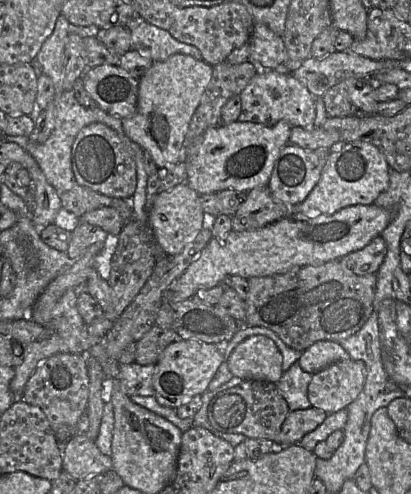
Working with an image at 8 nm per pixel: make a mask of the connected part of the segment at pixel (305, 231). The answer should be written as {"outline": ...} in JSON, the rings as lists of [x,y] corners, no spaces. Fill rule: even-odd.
{"outline":[[[374,203],[357,204],[344,207],[331,215],[320,214],[316,217],[294,212],[262,228],[249,231],[232,230],[224,240],[212,237],[199,257],[169,286],[171,300],[177,302],[190,298],[196,295],[198,290],[213,288],[233,275],[246,279],[263,277],[339,260],[364,248],[375,237],[380,236],[393,216],[393,211]]]}

